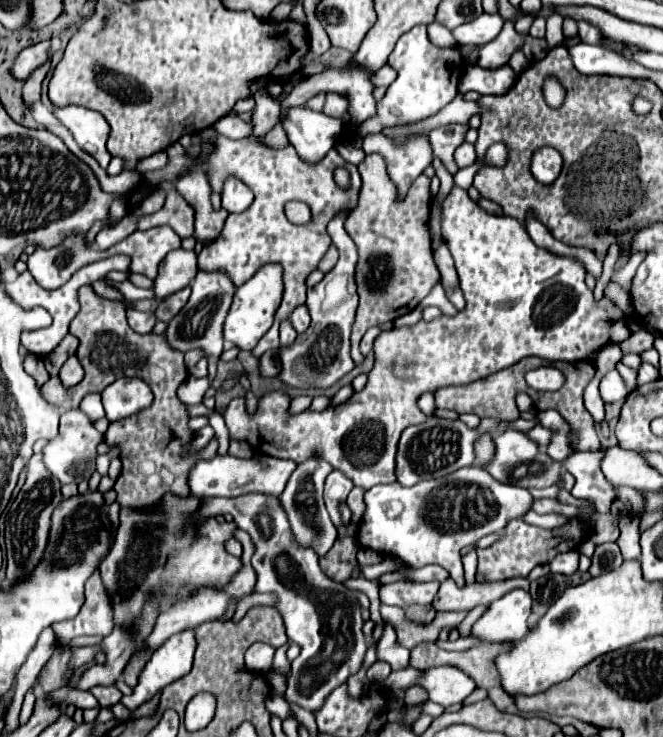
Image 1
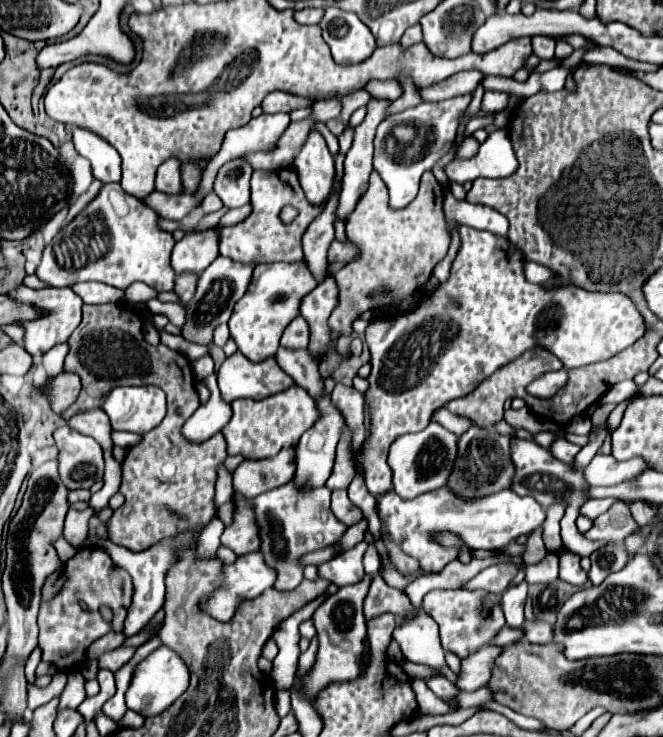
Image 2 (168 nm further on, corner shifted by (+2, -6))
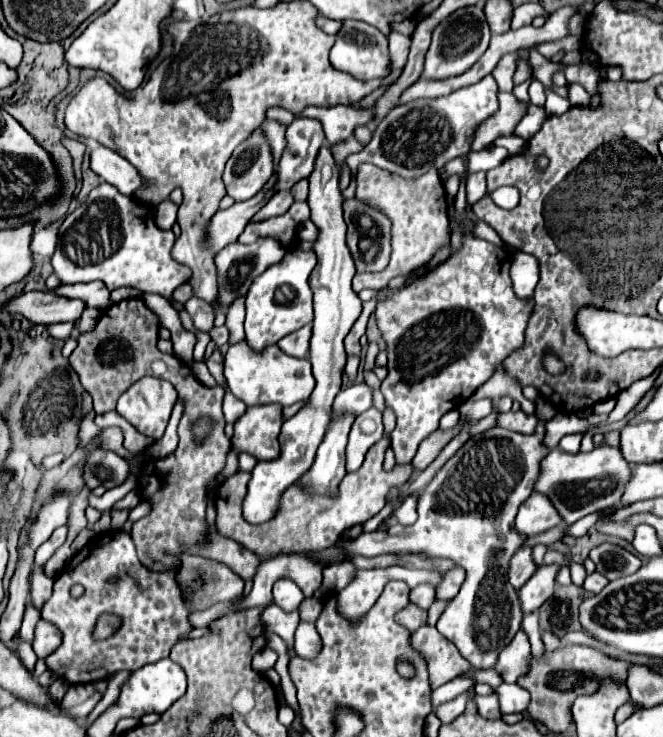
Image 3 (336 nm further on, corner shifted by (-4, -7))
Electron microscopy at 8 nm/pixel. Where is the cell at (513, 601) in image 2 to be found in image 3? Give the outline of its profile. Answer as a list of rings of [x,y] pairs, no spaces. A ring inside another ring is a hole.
[[[543,564],[535,570],[535,574],[519,590],[519,600],[521,600],[525,614],[535,612],[545,600],[553,596],[557,572],[559,572],[559,564]]]

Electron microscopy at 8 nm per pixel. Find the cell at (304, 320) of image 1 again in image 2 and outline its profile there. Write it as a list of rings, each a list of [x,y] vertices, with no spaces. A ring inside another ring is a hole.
[[[299,315],[285,327],[281,345],[289,347],[289,349],[305,349],[307,341],[309,341],[309,327],[307,327],[305,319]]]

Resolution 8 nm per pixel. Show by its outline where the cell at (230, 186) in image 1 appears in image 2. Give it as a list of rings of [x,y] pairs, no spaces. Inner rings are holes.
[[[233,159],[219,169],[213,189],[227,209],[243,207],[249,203],[251,173],[253,173],[253,167],[243,159]]]

